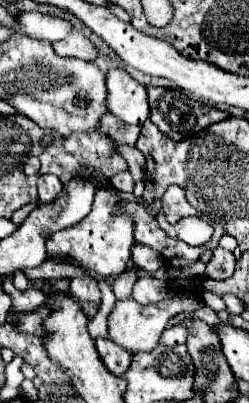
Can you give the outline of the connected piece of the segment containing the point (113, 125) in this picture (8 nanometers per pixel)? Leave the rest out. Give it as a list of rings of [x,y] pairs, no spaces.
[[[107,113],[103,119],[103,131],[107,131],[107,135],[111,139],[115,139],[117,143],[131,143],[135,145],[137,137],[139,137],[139,127],[137,125],[127,125],[121,119],[117,119],[115,115]]]

